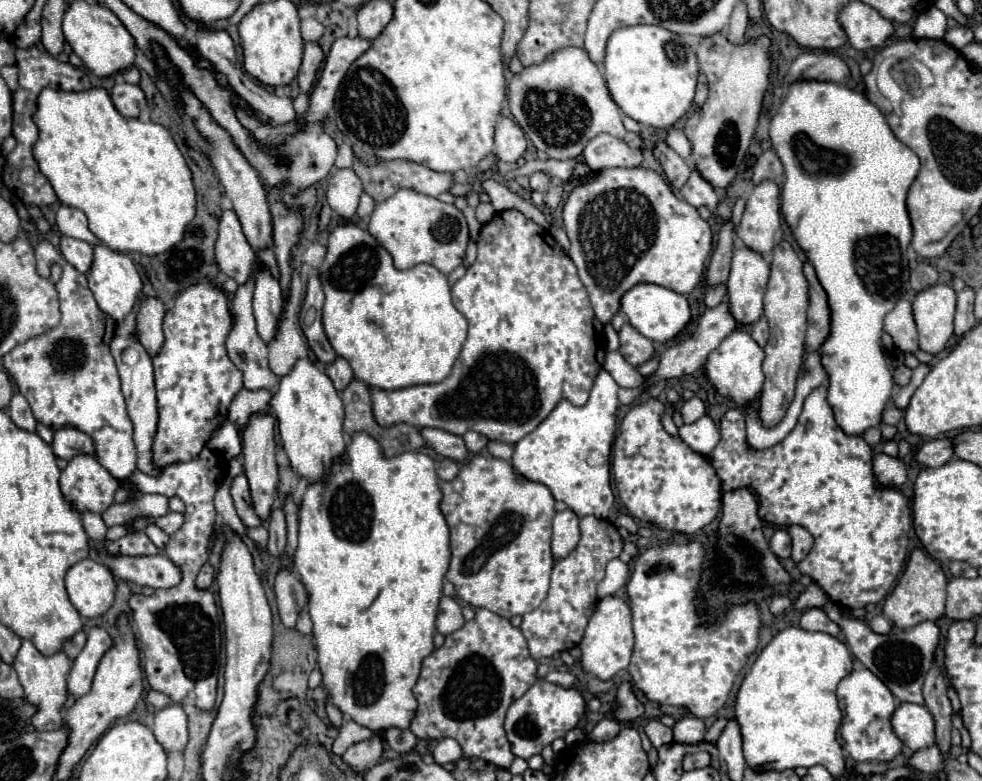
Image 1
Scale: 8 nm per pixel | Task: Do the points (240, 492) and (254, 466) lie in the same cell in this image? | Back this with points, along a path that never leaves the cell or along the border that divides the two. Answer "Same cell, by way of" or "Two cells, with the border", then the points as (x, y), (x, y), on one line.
Two cells, with the border (244, 473), (247, 477), (249, 488), (251, 491), (252, 507), (255, 507), (256, 515), (259, 515), (260, 519), (263, 519), (265, 522)

